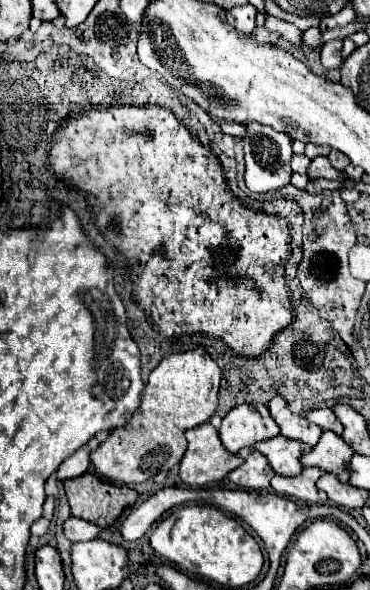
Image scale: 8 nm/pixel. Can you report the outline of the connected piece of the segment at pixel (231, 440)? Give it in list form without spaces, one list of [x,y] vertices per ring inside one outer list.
[[[243,403],[233,407],[219,427],[219,437],[227,451],[237,453],[241,447],[251,447],[257,441],[279,435],[279,425],[273,421],[267,405]]]

